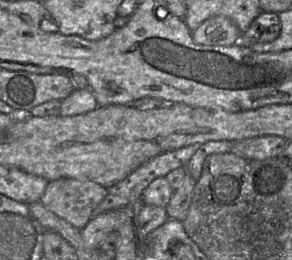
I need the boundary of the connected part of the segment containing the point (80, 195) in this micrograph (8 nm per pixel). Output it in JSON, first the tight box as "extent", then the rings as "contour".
{"extent":[40,178,107,230],"contour":[[[61,178],[48,182],[40,201],[49,211],[81,230],[106,195],[107,189],[93,181]]]}

